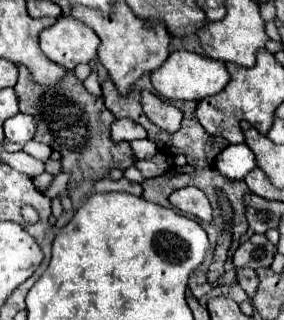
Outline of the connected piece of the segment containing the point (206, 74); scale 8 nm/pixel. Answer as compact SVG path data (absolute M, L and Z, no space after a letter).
M176 50L168 56L168 60L156 72L152 72L150 80L152 80L152 86L156 88L156 92L168 100L200 102L200 100L224 90L226 84L230 82L230 74L226 70L226 64L220 60L204 58L204 56L198 56L188 50Z

